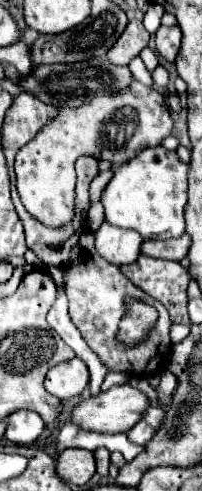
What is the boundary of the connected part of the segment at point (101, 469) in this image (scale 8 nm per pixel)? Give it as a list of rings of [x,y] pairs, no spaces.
[[[97,449],[95,451],[95,461],[97,461],[97,473],[99,475],[107,475],[107,469],[109,469],[109,463],[111,463],[111,453],[105,451],[105,449]]]

